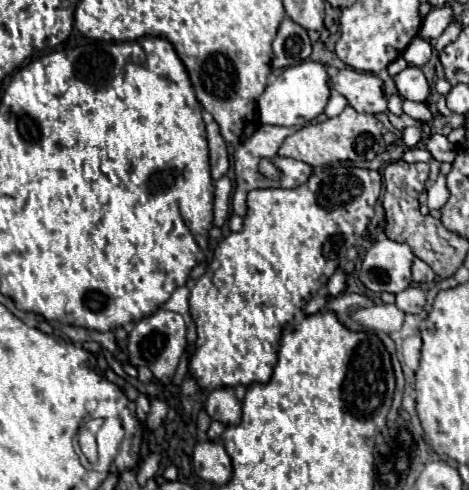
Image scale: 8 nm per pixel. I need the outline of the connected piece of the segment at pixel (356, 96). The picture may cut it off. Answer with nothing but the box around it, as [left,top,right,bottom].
[330,69,388,113]

